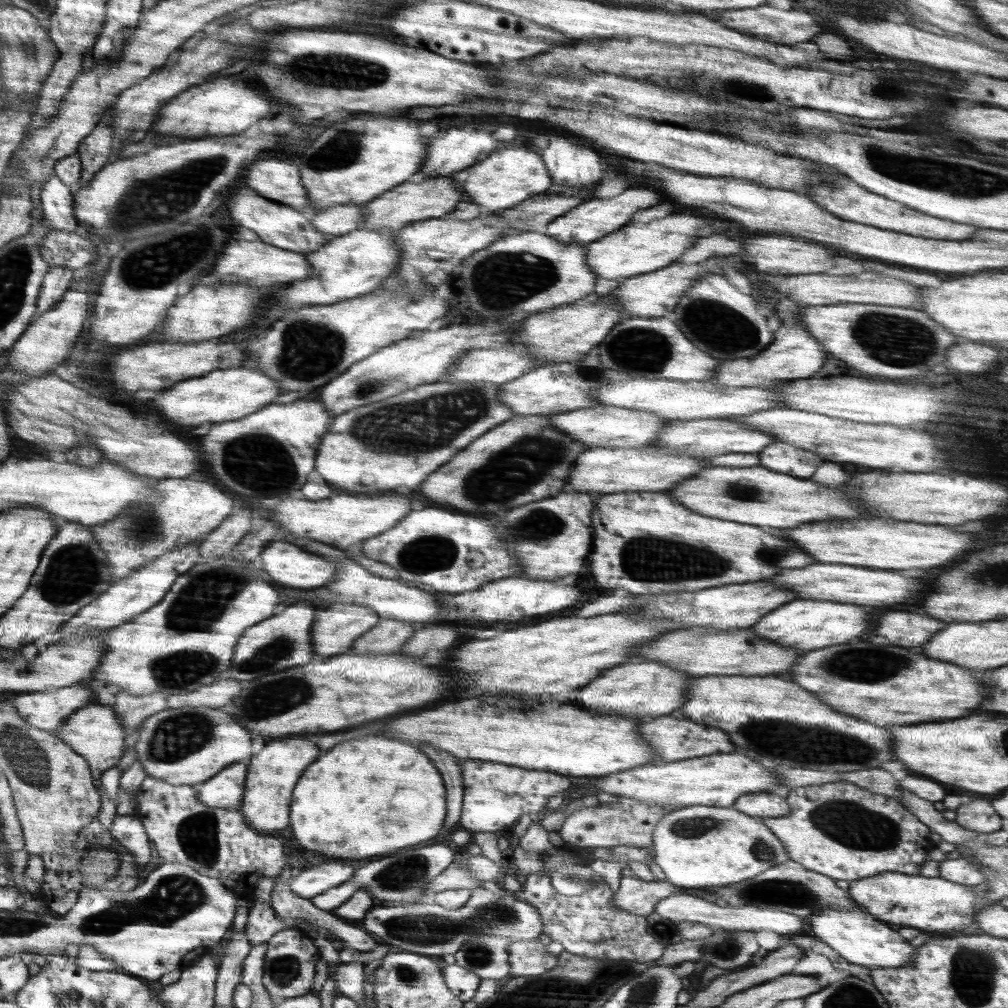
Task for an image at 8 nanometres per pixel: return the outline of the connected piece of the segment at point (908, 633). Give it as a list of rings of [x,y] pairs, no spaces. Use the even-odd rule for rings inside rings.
[[[890,612],[884,622],[876,626],[876,632],[896,646],[924,646],[932,636],[944,630],[948,624],[930,616],[910,614],[910,612]]]

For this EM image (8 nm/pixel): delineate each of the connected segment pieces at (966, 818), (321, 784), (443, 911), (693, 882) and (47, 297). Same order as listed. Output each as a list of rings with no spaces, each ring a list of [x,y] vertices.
[[[972,800],[956,810],[955,822],[962,828],[974,830],[980,834],[989,834],[1002,829],[1001,817],[996,814],[991,802]]]
[[[382,736],[344,740],[330,748],[320,762],[314,762],[312,770],[307,769],[295,787],[296,802],[292,802],[294,836],[306,850],[324,852],[326,856],[362,860],[388,854],[434,838],[442,830],[446,818],[446,788],[440,772],[426,754],[402,740],[388,740]]]
[[[480,886],[472,890],[470,900],[462,908],[451,909],[433,901],[410,906],[380,903],[366,914],[364,926],[368,934],[393,950],[421,955],[454,954],[476,934],[506,937],[512,943],[544,939],[542,916],[532,904],[512,892],[500,896]]]
[[[688,806],[674,810],[655,830],[654,861],[676,886],[718,888],[732,886],[790,860],[786,847],[759,818],[734,808]]]
[[[54,268],[46,276],[46,280],[38,301],[38,314],[34,317],[32,324],[40,320],[40,316],[44,316],[46,312],[54,310],[62,300],[66,293],[72,289],[75,282],[75,272],[70,268]]]

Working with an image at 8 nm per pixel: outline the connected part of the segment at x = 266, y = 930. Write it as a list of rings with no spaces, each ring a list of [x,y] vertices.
[[[252,899],[252,907],[250,907],[244,929],[246,937],[250,941],[250,948],[268,942],[277,932],[292,927],[295,926],[288,925],[276,915],[270,903],[262,903]]]

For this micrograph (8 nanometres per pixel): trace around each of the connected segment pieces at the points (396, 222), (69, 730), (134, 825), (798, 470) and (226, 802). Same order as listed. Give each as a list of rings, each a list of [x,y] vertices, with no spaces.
[[[450,173],[448,176],[436,176],[424,182],[413,183],[404,182],[395,186],[386,193],[382,193],[380,197],[370,200],[369,206],[366,206],[366,215],[364,226],[368,230],[372,228],[402,228],[410,222],[418,222],[418,220],[428,220],[428,218],[440,218],[448,212],[452,212],[460,201],[463,201],[463,196],[460,195],[458,186],[454,184],[456,173]]]
[[[92,704],[86,709],[79,711],[69,719],[65,728],[58,732],[58,737],[64,739],[76,752],[86,758],[94,770],[94,778],[100,777],[106,771],[120,764],[120,760],[126,754],[126,731],[125,721],[115,709],[115,706]]]
[[[116,815],[111,834],[138,857],[140,871],[144,870],[152,860],[152,840],[141,817]]]
[[[776,442],[760,450],[758,454],[760,465],[770,470],[780,470],[784,474],[796,474],[798,478],[808,478],[814,474],[816,466],[822,462],[820,456],[816,456],[810,450],[796,450],[794,446],[786,442]]]
[[[238,762],[204,782],[199,796],[210,806],[238,809],[240,802],[243,802],[246,784],[246,763]]]

